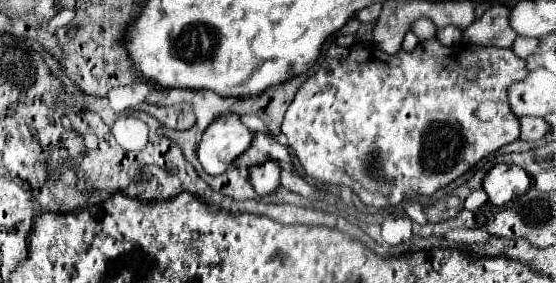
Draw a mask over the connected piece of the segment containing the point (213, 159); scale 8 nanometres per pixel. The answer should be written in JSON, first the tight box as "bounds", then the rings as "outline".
{"bounds":[198,113,252,175],"outline":[[[228,113],[214,119],[202,135],[198,147],[198,159],[206,173],[218,175],[228,169],[228,165],[246,151],[252,143],[252,131],[240,121],[240,115]]]}

